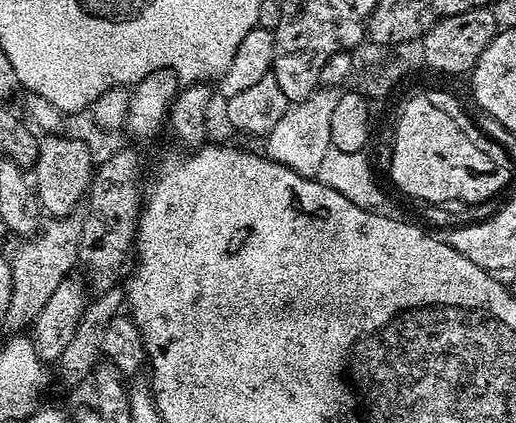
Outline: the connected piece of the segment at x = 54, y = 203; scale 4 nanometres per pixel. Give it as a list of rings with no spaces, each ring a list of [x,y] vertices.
[[[47,135],[40,140],[39,158],[33,166],[33,184],[36,193],[39,195],[39,204],[44,214],[50,215],[52,218],[70,217],[76,212],[75,209],[84,204],[85,198],[88,196],[91,188],[91,179],[95,176],[97,161],[91,158],[91,149],[83,141],[78,141],[75,137],[63,137],[64,135]]]

